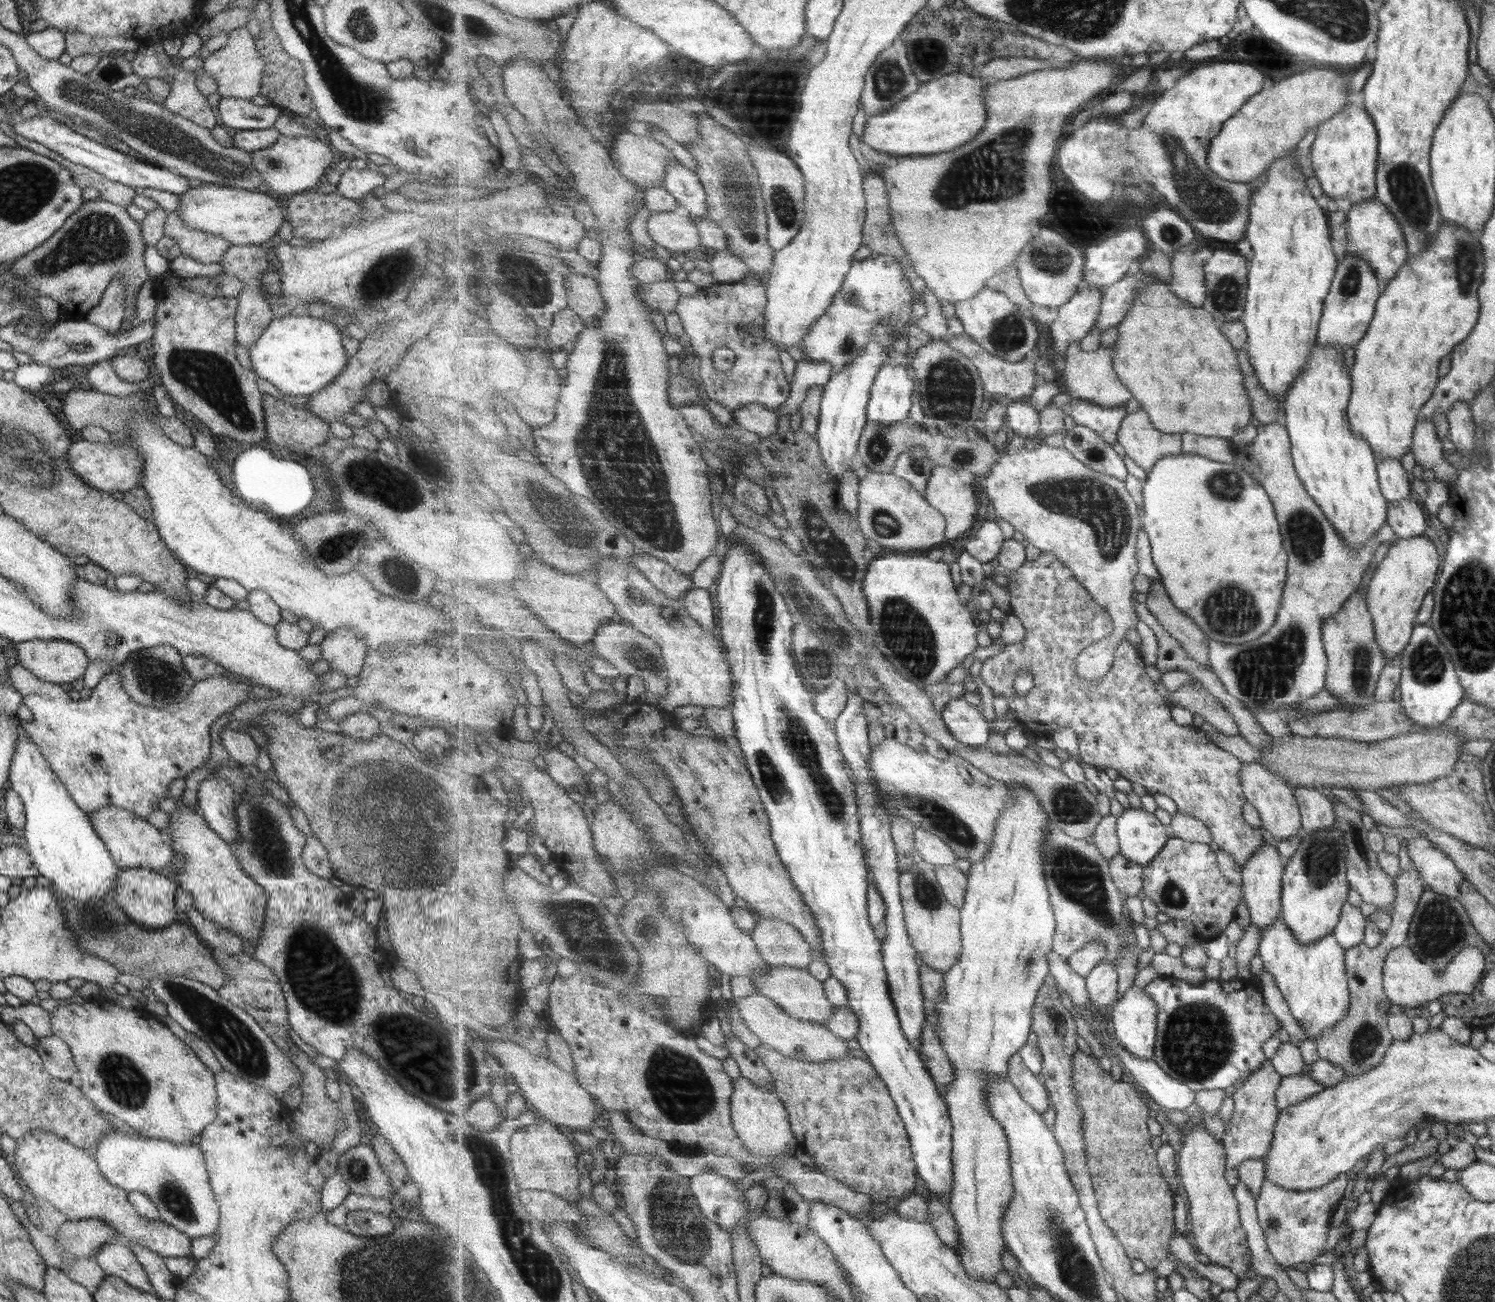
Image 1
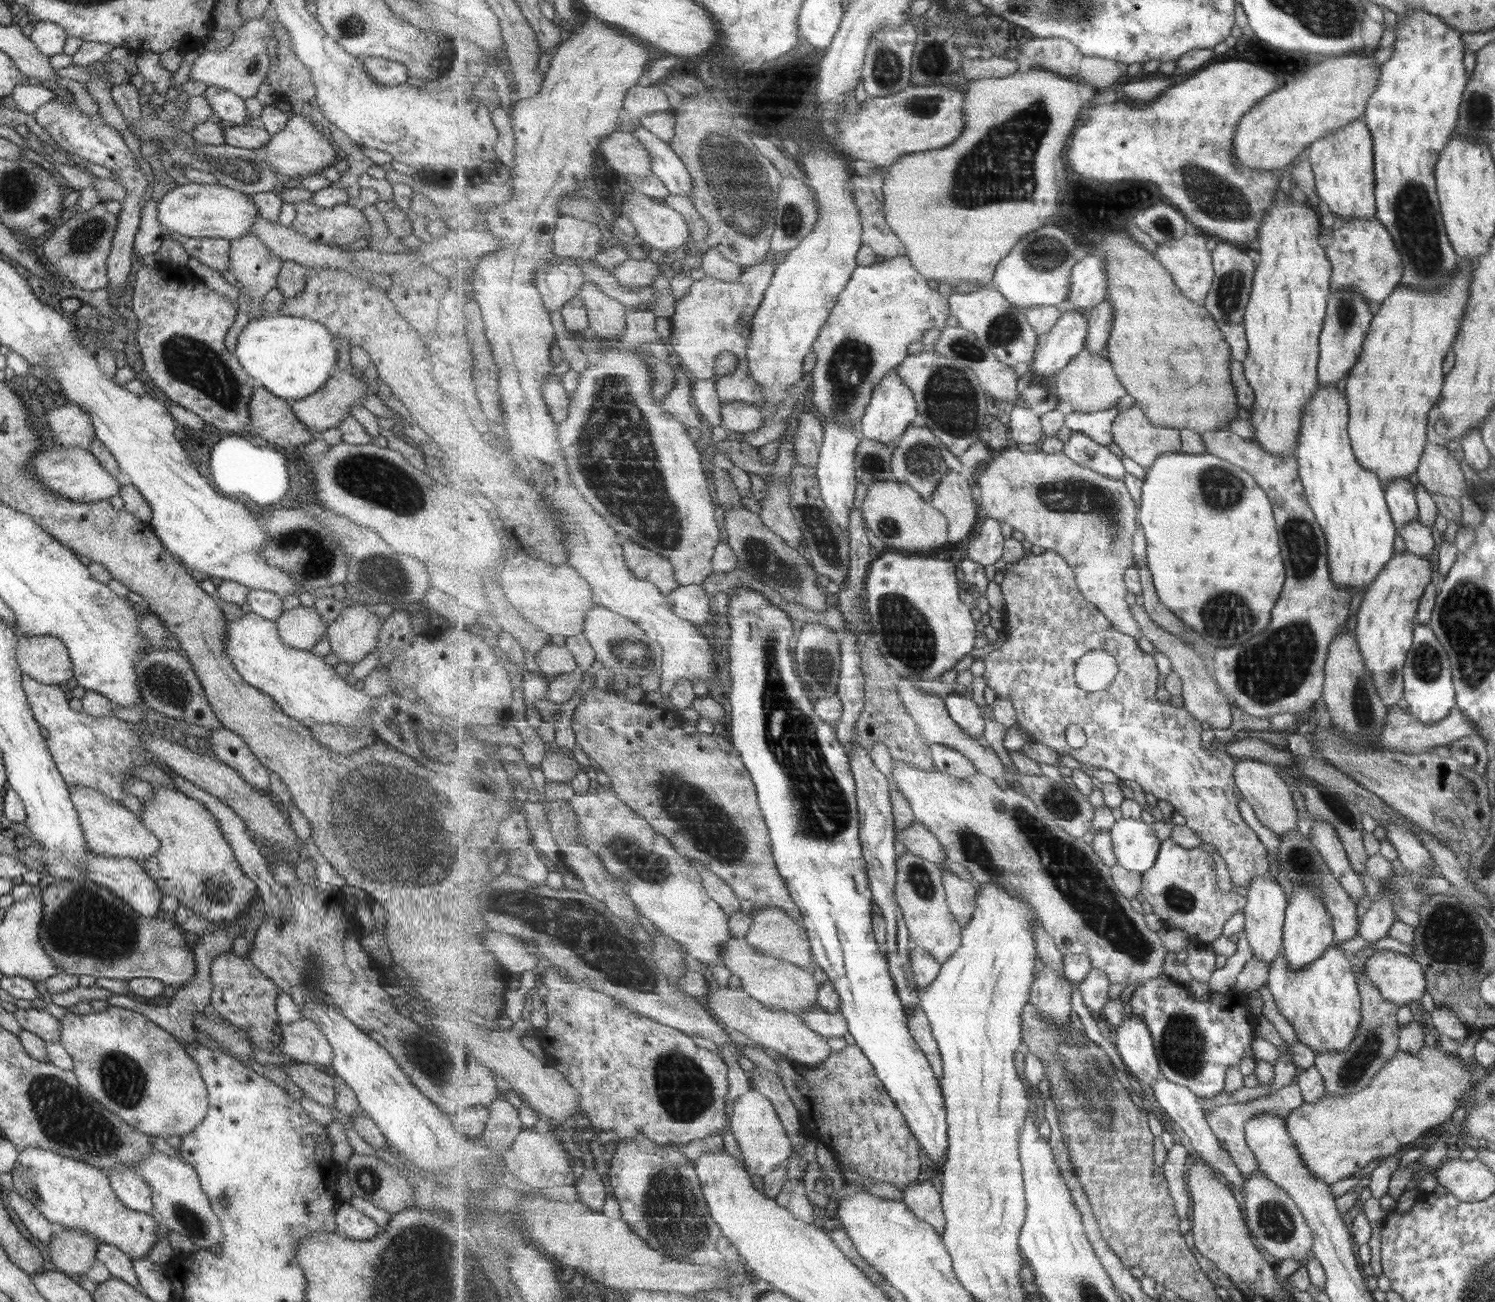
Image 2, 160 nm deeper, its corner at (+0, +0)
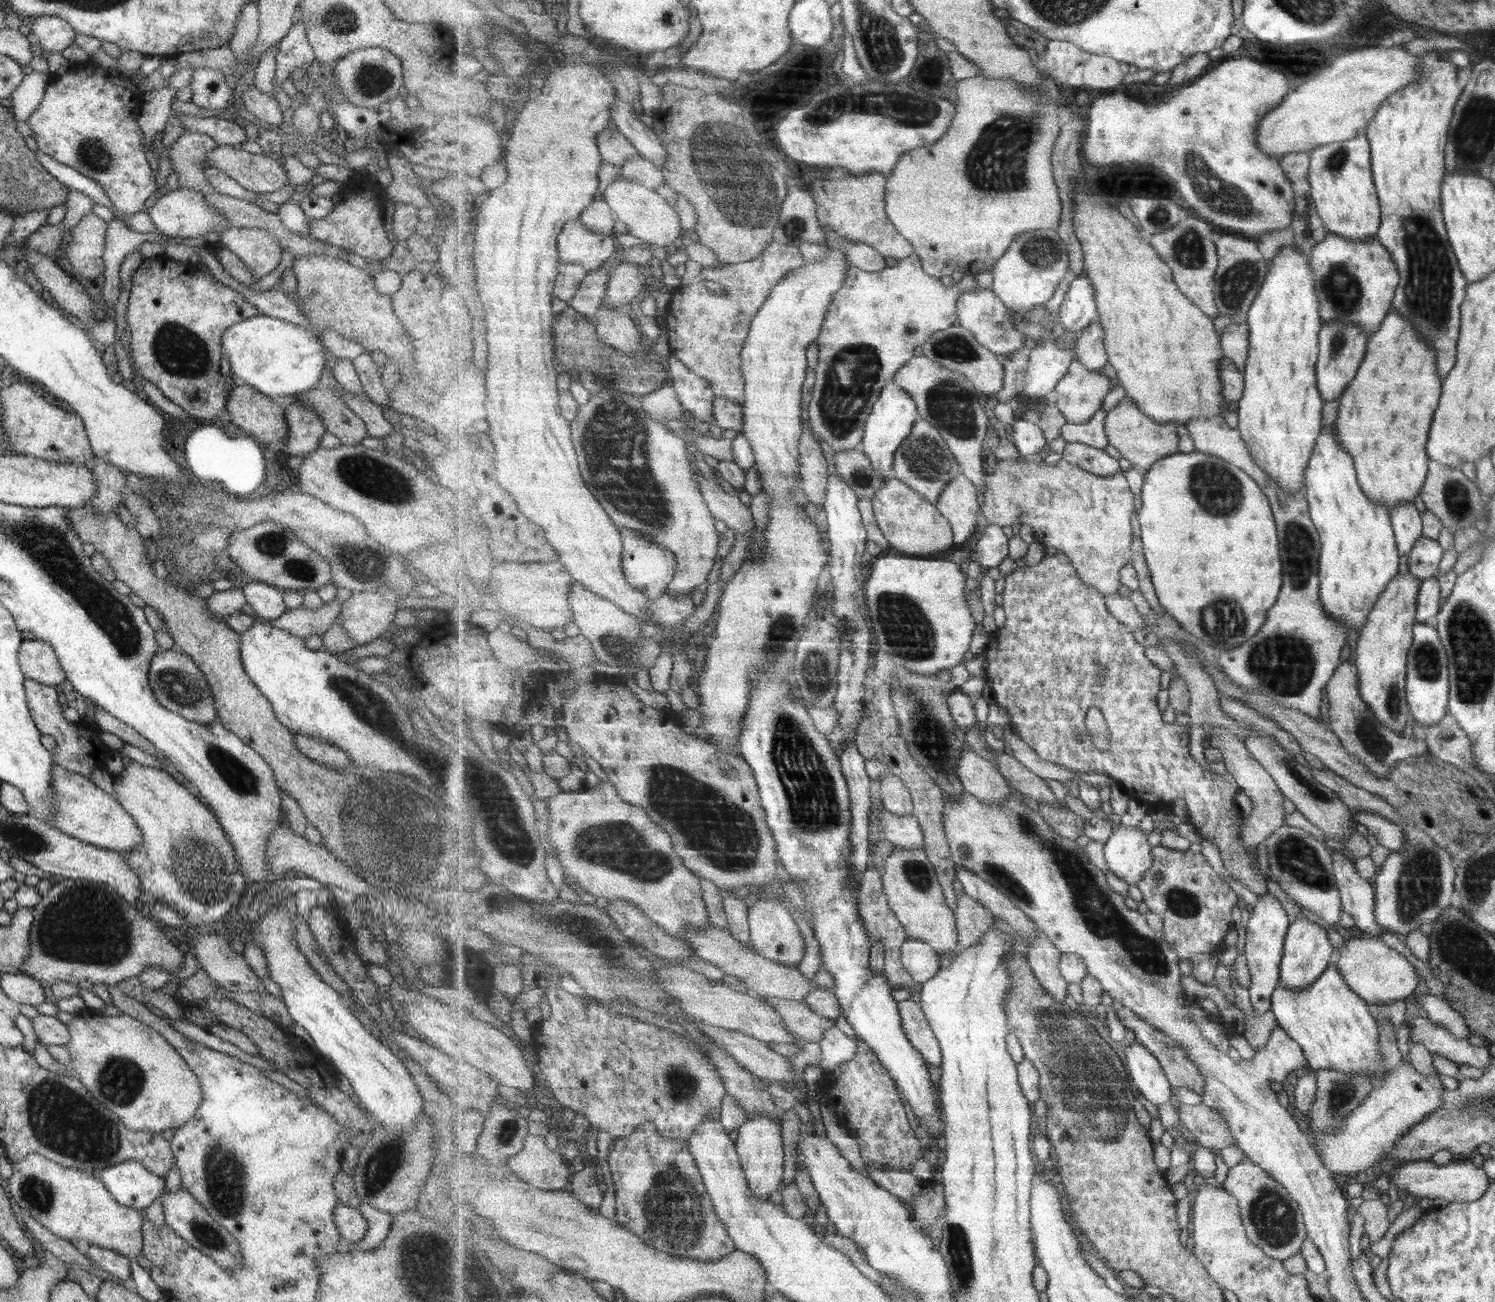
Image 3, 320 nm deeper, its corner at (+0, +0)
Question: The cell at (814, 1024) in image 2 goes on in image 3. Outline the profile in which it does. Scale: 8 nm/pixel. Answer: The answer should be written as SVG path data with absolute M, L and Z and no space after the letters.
M766 998L781 1016L786 1027L800 1040L819 1042L826 1030L835 1028L835 1019L827 1018L813 1009L805 1002L785 1000L781 998Z

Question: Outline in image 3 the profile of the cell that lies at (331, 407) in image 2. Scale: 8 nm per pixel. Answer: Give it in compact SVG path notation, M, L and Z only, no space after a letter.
M299 401L289 404L284 410L287 438L284 454L301 456L313 453L319 447L319 441L324 434L323 425L318 416L303 407Z

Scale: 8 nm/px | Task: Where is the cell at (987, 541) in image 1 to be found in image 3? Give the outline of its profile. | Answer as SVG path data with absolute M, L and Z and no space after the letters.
M990 524L982 532L975 547L975 558L982 566L995 568L1001 566L1005 558L1010 556L1010 539L1005 536L1003 528Z

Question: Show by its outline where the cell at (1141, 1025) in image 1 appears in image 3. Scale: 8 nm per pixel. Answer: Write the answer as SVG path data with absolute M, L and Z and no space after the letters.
M1131 1036L1123 1044L1130 1077L1139 1093L1156 1106L1171 1103L1173 1086L1159 1059Z

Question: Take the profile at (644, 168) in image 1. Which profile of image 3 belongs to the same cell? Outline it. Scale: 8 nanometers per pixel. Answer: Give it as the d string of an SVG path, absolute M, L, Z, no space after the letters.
M618 128L602 130L597 140L602 157L617 167L622 167L630 158L639 154L636 146Z

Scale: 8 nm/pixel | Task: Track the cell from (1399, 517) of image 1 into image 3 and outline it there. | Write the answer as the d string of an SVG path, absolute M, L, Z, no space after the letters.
M1421 535L1409 550L1409 554L1406 555L1408 558L1407 571L1421 581L1436 576L1437 563L1441 558L1441 553L1442 548L1436 540Z

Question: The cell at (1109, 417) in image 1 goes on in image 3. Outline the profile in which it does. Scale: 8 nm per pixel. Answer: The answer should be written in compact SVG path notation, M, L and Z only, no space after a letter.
M1099 410L1087 424L1067 423L1062 429L1062 438L1066 443L1083 443L1099 449L1110 445L1106 434L1108 412Z

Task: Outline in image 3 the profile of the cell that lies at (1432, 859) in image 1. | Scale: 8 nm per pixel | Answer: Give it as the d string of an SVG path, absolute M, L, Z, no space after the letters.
M1352 811L1351 813L1355 824L1362 824L1371 836L1375 836L1377 845L1388 848L1389 851L1393 852L1403 850L1404 834L1397 824L1389 822L1386 818L1372 812Z

